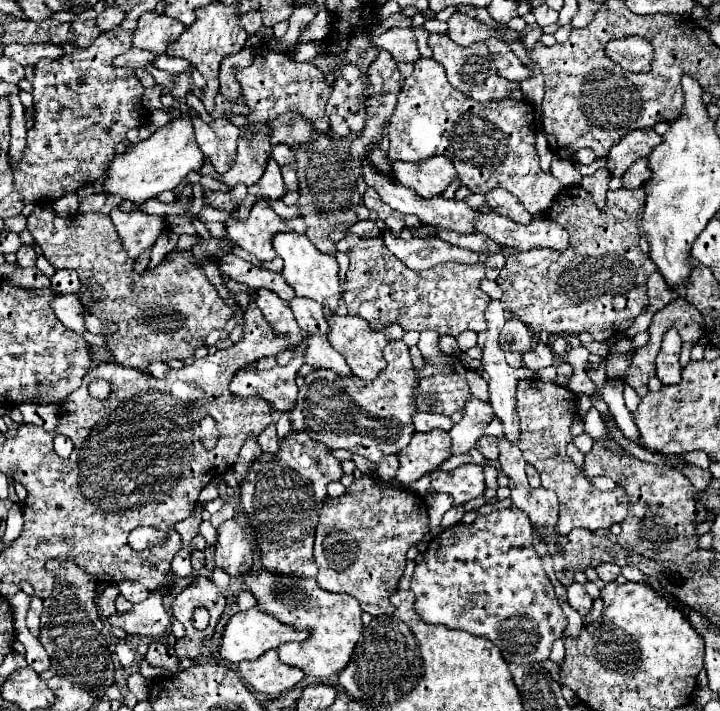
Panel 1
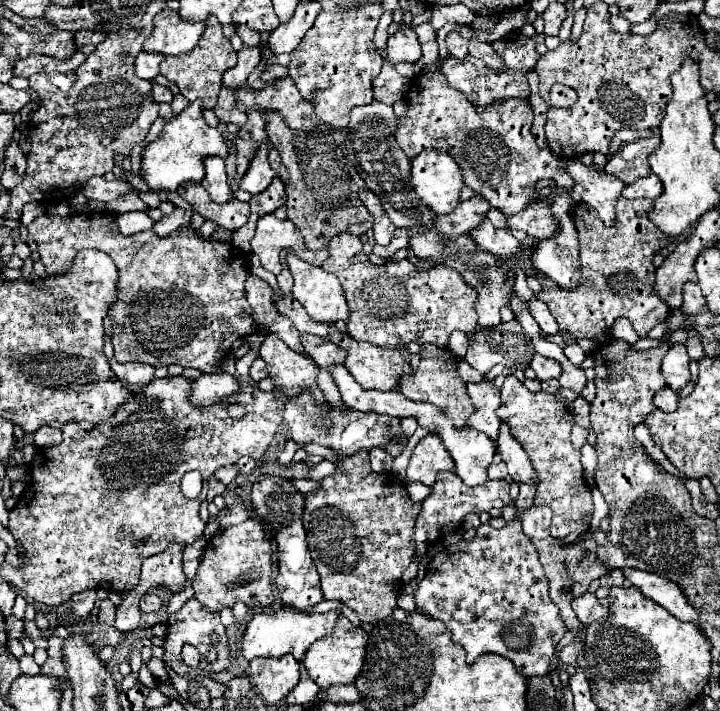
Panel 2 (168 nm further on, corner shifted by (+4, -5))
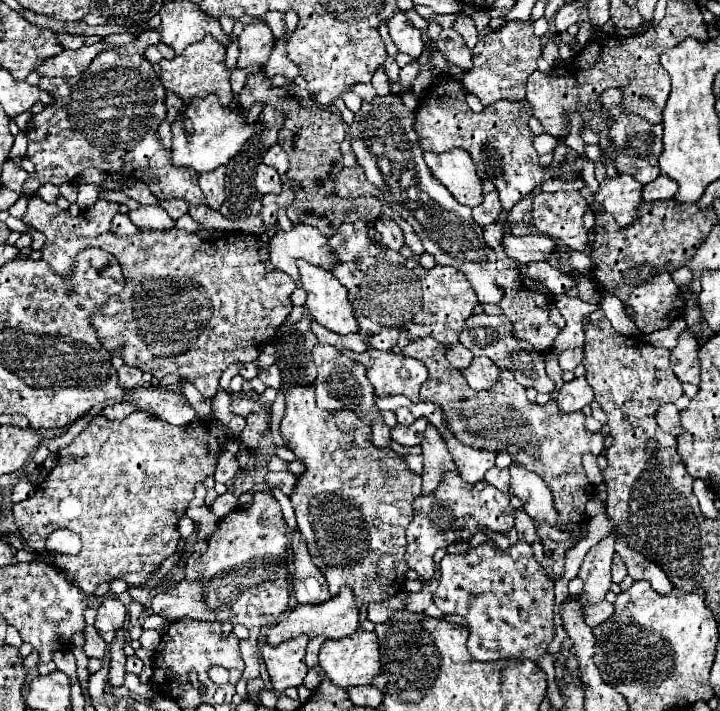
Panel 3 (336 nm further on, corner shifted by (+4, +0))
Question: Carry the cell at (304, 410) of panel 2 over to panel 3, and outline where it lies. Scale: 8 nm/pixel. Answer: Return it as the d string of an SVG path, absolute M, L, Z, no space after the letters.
M418 418L412 426L396 426L392 430L392 440L404 444L404 446L418 446L422 442L422 436L424 436L424 430L428 426L428 420L426 418Z

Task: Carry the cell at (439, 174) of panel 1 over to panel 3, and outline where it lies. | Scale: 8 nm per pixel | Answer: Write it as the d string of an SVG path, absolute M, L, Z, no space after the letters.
M452 148L442 154L426 152L424 160L432 174L440 178L440 182L444 182L444 186L460 204L474 208L484 202L482 178L478 176L468 152L460 148Z

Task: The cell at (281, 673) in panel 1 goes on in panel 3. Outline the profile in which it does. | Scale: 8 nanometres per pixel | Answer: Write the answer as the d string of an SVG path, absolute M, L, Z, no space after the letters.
M300 636L278 646L264 644L262 658L268 668L272 686L278 694L282 694L290 686L300 686L304 676L308 674L308 666L304 662L304 652L308 646L308 636Z

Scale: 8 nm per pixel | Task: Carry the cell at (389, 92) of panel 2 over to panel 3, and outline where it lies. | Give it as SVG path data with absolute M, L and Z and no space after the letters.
M412 62L412 64L404 66L404 68L400 70L400 82L398 82L398 84L392 84L392 92L398 94L402 86L412 86L412 82L414 82L416 76L418 76L418 72L420 72L420 64L418 64L418 62Z

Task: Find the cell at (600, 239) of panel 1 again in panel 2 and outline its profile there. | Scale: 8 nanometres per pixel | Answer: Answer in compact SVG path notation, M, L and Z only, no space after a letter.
M620 197L620 201L626 201L626 205L618 205L618 217L616 217L614 225L610 226L604 225L596 210L585 203L576 203L574 209L572 209L572 221L576 225L578 239L580 239L580 263L582 263L582 279L580 279L578 287L562 289L548 275L544 275L536 269L530 269L530 273L542 285L540 293L536 293L536 297L548 305L550 313L558 321L560 331L568 331L578 339L580 337L596 339L596 335L608 333L612 323L620 317L628 319L634 325L634 329L640 337L646 337L648 331L652 327L656 327L658 323L662 323L666 319L668 311L670 311L664 305L664 301L652 291L652 283L654 283L652 255L658 253L660 247L666 247L672 239L664 239L664 235L660 235L660 231L656 231L656 227L652 227L652 223L648 223L646 213L648 213L648 207L652 207L650 199L632 199L632 201L628 201L628 199Z

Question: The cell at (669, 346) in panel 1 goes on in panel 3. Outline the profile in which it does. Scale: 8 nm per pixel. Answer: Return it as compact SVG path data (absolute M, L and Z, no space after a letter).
M690 330L682 332L676 348L672 350L670 366L682 382L690 382L698 386L700 384L700 362L696 358L696 350L700 350L698 336Z

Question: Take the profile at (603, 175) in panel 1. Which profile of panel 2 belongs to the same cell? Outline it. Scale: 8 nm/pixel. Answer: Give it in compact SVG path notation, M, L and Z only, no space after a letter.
M580 159L568 161L566 171L574 179L574 187L570 191L572 199L592 205L604 223L614 223L614 205L624 189L620 179L598 171L596 167L586 167Z

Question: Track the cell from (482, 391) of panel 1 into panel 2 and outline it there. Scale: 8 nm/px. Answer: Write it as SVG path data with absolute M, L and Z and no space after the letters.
M464 359L458 361L458 373L462 377L464 383L480 383L482 381L482 373L478 373L476 369L472 369Z

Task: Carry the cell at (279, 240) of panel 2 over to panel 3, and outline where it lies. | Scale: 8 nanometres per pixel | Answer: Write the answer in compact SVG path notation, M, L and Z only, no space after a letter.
M292 226L288 232L278 230L278 234L270 238L268 252L272 264L294 280L300 278L296 266L300 258L326 270L338 264L338 258L332 256L332 248L328 246L328 238L314 226Z

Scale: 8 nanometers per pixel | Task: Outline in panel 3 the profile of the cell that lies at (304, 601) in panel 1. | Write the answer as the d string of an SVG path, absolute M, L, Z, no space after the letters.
M356 630L356 634L342 638L342 640L326 640L320 650L320 666L324 668L326 676L342 688L350 686L364 686L372 684L374 678L380 674L382 660L380 660L380 646L374 632Z

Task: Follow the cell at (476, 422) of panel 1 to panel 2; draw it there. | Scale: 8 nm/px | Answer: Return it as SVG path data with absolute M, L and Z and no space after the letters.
M488 379L482 383L468 385L468 397L472 405L476 407L474 413L466 421L466 429L480 429L497 443L498 429L500 429L500 419L496 415L500 407L500 391L490 385Z

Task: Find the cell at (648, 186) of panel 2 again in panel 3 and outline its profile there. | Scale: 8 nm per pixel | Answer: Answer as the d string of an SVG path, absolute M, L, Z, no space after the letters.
M660 174L660 178L656 178L654 182L644 186L644 200L646 202L672 200L676 196L676 192L678 192L678 184L670 176Z

